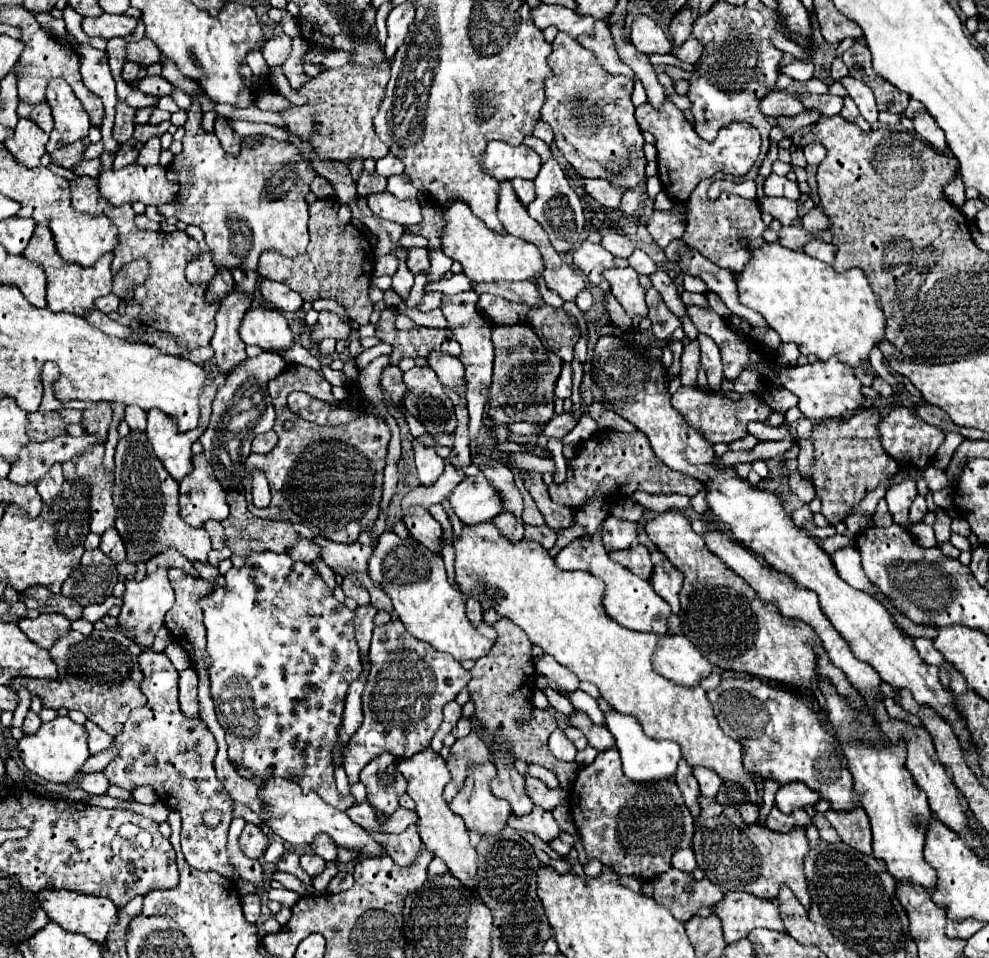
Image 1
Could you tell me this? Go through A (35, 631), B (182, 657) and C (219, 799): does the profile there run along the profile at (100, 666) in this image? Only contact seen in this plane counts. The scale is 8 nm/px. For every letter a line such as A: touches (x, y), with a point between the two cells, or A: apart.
A: touches (60, 638)
B: apart
C: touches (140, 691)

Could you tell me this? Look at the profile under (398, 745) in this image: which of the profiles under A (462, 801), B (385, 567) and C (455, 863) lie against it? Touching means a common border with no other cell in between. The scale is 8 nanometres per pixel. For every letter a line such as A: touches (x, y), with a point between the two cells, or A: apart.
A: apart
B: touches (425, 641)
C: touches (412, 754)

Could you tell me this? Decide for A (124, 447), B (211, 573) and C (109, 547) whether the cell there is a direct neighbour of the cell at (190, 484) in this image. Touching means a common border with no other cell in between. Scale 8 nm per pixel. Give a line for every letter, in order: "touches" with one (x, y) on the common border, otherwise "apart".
A: touches (179, 511)
B: apart
C: apart

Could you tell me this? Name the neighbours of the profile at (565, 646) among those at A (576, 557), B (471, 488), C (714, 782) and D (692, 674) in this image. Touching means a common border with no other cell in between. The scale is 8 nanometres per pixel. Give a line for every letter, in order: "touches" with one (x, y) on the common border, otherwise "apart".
A: touches (602, 598)
B: touches (479, 523)
C: touches (711, 769)
D: touches (663, 675)

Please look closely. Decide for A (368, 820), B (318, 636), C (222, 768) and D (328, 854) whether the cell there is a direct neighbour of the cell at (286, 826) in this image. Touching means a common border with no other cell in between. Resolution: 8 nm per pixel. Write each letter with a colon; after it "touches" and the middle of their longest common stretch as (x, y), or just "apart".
A: touches (354, 821)
B: touches (303, 791)
C: touches (260, 798)
D: touches (328, 835)

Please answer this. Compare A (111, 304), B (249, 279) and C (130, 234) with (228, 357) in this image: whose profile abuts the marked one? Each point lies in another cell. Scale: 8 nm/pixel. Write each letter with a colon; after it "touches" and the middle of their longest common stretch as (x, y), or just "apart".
A: apart
B: touches (242, 291)
C: touches (214, 322)

